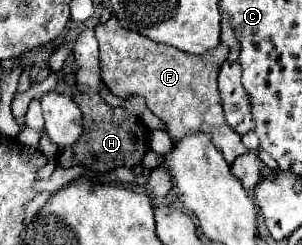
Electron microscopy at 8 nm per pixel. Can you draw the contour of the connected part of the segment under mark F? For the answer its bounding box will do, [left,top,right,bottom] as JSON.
[94,16,248,164]

